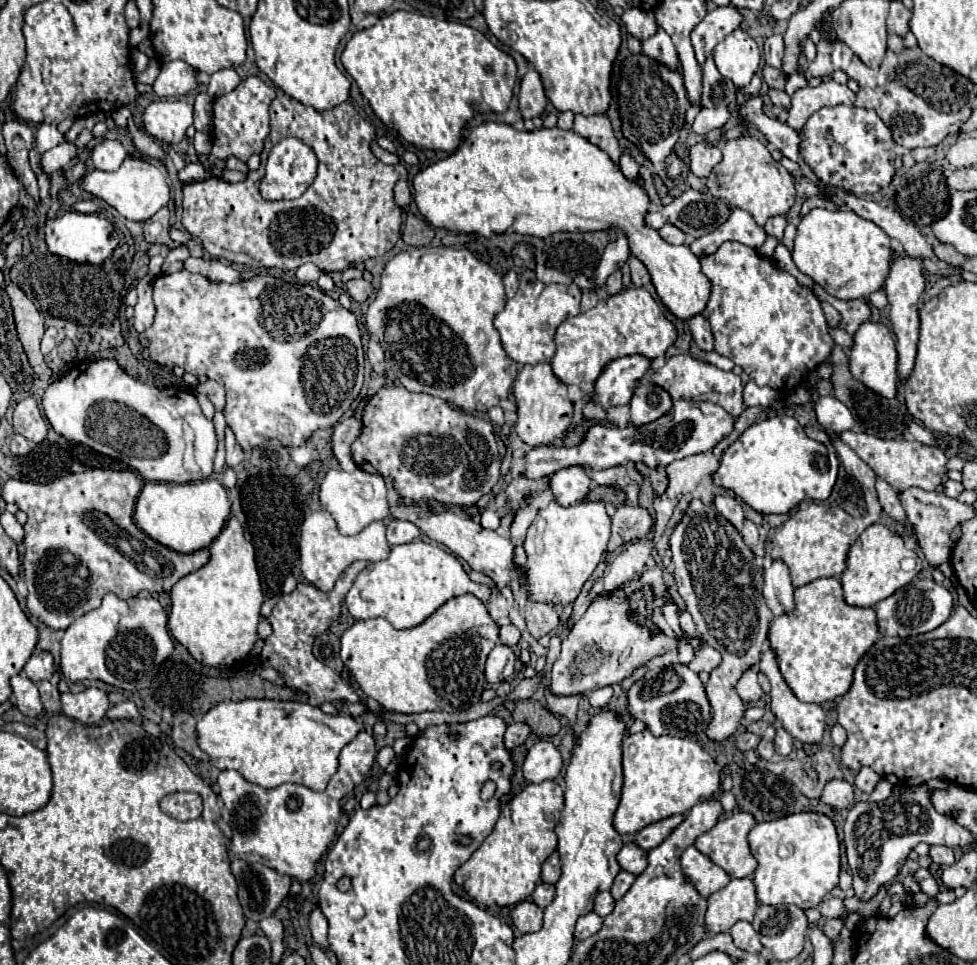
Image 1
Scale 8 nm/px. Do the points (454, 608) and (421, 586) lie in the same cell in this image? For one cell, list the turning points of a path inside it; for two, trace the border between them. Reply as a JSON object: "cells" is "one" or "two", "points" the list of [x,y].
{"cells":"two","points":[[411,627],[421,625],[423,621],[431,617],[449,599],[454,599],[464,594],[473,594],[479,601],[485,604]]}

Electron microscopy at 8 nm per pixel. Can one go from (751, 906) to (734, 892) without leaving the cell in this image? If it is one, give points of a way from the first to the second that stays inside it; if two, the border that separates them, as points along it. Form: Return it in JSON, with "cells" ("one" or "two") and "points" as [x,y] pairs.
{"cells":"one","points":[[742,901]]}

